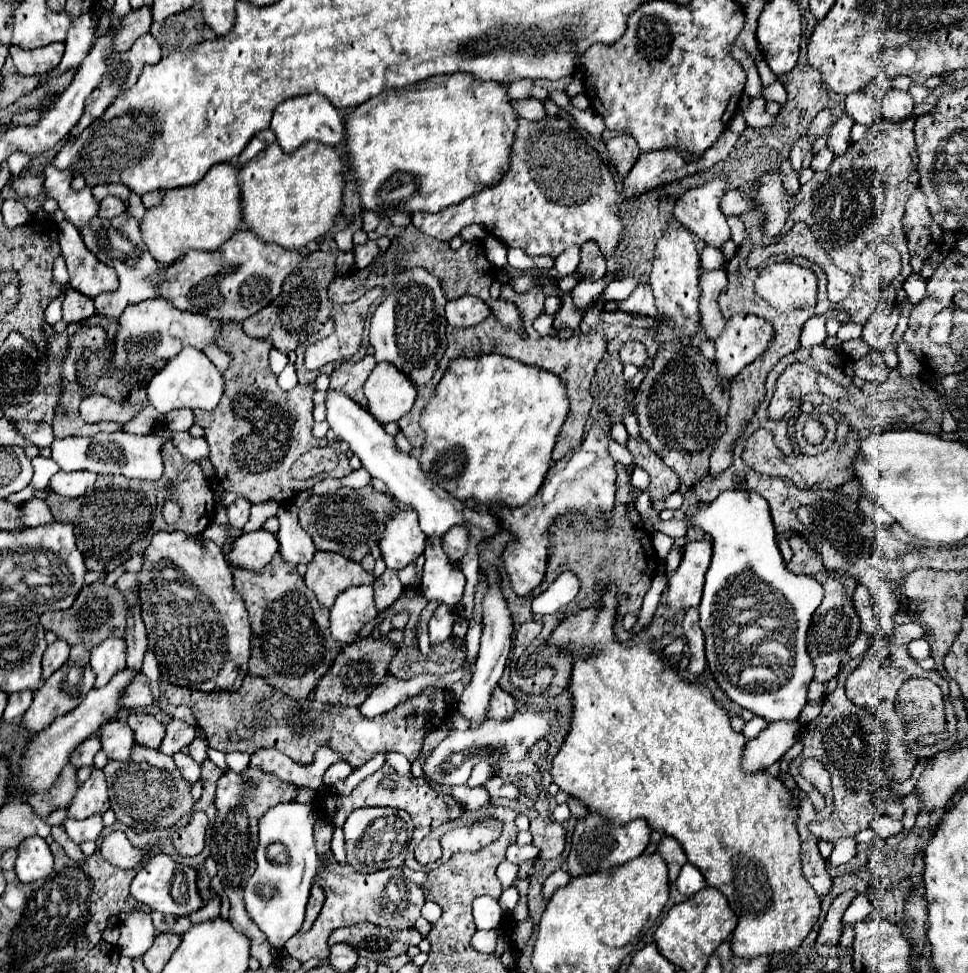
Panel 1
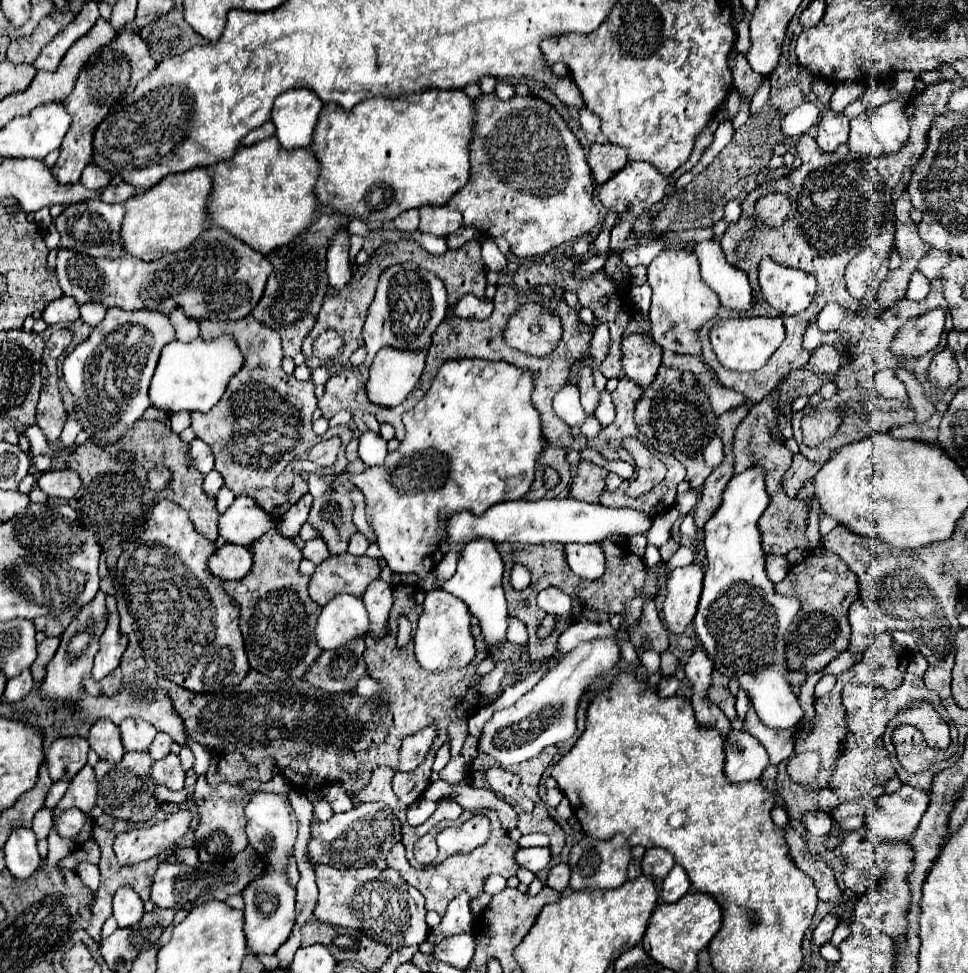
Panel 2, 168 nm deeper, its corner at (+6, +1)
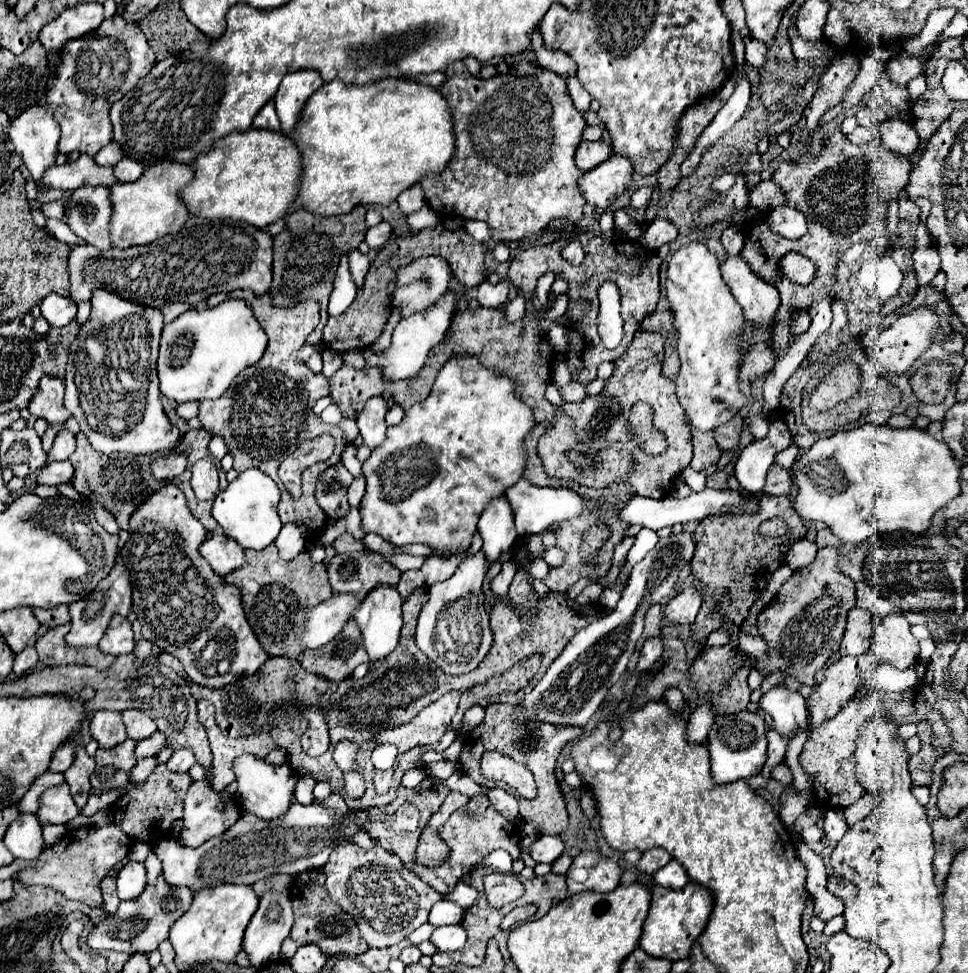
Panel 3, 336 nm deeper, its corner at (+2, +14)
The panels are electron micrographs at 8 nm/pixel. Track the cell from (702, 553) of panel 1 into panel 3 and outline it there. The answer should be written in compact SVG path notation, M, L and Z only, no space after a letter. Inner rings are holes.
M696 585L682 589L676 597L672 597L664 609L664 617L674 625L692 625L702 603L702 593Z

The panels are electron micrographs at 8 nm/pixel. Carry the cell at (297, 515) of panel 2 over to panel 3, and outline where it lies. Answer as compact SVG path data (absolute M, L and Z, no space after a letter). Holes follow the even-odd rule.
M284 525L276 539L276 547L284 561L292 561L296 555L300 555L306 549L302 529L296 525L290 525L290 529L288 529L288 525Z

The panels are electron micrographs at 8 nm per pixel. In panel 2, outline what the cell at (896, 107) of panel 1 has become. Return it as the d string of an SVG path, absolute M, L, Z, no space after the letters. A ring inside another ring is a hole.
M892 100L872 112L872 130L884 146L884 154L898 152L908 140L910 124L904 110L906 104L902 100Z

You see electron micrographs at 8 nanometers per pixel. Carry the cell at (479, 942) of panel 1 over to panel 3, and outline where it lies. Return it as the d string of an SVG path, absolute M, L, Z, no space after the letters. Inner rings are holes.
M444 925L436 927L430 935L430 943L438 951L458 951L466 943L466 931L462 925Z

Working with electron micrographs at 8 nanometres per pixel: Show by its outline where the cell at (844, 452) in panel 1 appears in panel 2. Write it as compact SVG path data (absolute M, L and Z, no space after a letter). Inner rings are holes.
M800 452L794 454L792 466L782 476L782 484L784 484L786 494L790 498L796 498L798 492L802 490L802 486L814 478L814 474L820 470L820 466L822 466L820 462L808 462L808 458L804 458Z

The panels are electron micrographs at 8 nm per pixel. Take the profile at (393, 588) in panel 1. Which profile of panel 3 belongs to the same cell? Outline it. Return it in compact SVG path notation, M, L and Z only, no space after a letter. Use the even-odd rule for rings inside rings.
M380 585L368 593L360 609L352 615L362 631L366 653L372 661L386 657L398 643L402 629L402 601L396 589Z

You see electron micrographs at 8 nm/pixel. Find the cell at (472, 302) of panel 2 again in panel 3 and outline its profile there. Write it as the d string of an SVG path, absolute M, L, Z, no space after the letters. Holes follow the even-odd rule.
M484 281L478 287L478 301L482 307L502 307L508 299L508 283L500 281L492 285L490 281Z

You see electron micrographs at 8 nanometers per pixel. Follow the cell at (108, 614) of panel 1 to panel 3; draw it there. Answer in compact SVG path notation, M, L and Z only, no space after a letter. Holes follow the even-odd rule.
M58 605L54 609L34 609L34 615L36 619L40 621L40 625L46 625L48 629L52 627L58 627L58 625L64 625L70 621L70 615L68 615L68 605Z

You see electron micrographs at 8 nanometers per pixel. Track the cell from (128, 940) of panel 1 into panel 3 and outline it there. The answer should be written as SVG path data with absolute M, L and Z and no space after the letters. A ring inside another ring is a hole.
M128 861L118 873L118 895L120 899L136 899L146 885L144 863Z

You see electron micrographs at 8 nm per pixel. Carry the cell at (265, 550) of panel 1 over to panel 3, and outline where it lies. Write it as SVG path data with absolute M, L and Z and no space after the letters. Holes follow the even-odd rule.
M212 535L200 545L200 555L216 575L228 575L244 563L244 549L226 535Z

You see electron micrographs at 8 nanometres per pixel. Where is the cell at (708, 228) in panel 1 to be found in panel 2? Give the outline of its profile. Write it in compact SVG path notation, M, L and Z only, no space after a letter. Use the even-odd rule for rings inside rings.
M698 242L694 252L700 262L702 280L718 294L722 306L732 310L748 310L752 306L752 288L746 272L730 266L718 242Z

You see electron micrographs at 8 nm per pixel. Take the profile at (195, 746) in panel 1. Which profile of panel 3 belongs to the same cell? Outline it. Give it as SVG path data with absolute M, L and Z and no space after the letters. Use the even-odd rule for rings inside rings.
M180 749L180 751L174 751L172 757L168 759L166 767L174 773L186 773L190 767L194 765L194 755L188 751L188 749Z

